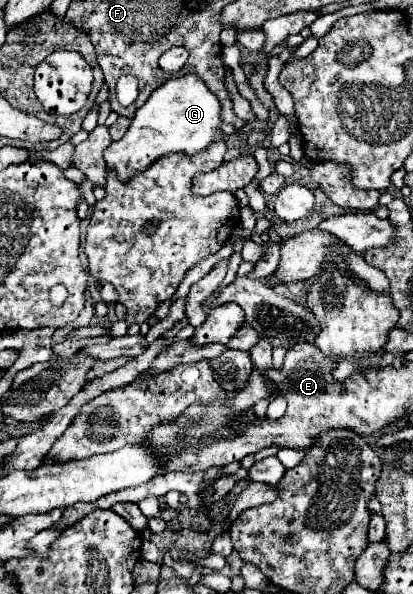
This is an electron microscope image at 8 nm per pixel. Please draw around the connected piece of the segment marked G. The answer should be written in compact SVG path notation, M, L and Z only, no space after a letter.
M186 74L180 78L172 78L156 88L144 106L136 110L136 116L118 142L112 142L104 152L104 160L108 168L118 172L120 180L128 180L132 174L144 170L154 160L172 154L186 152L196 154L204 150L214 140L226 140L222 132L222 104L214 92L208 90L202 78L196 74Z

